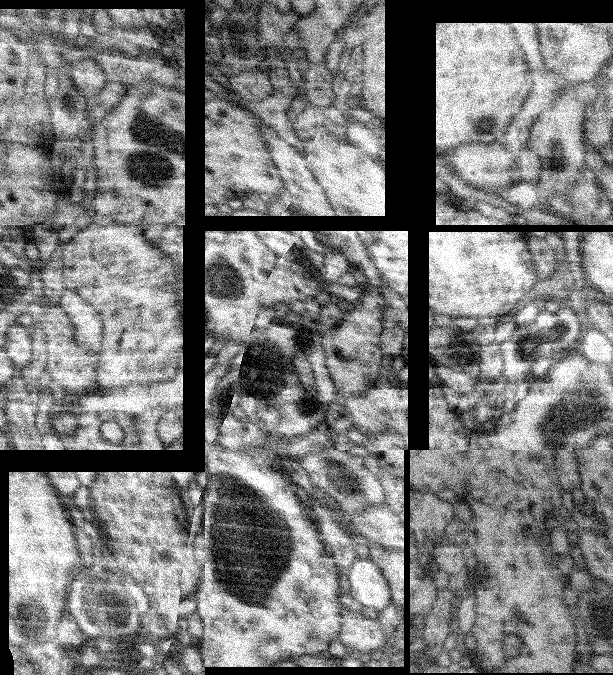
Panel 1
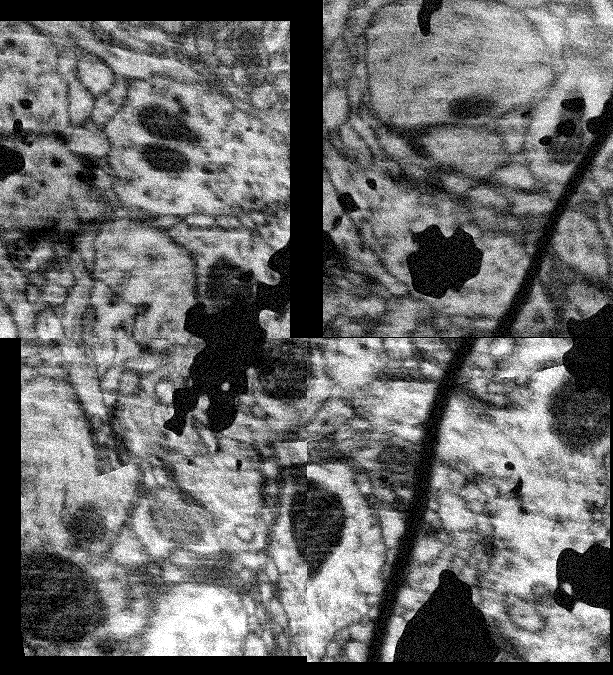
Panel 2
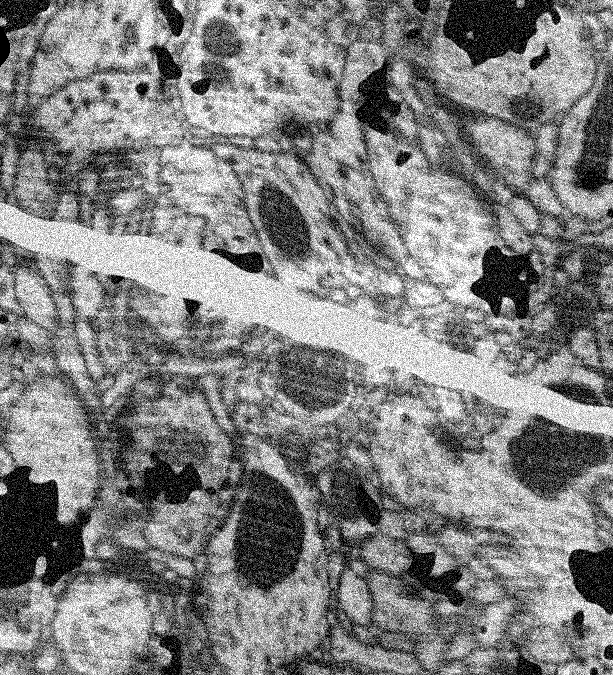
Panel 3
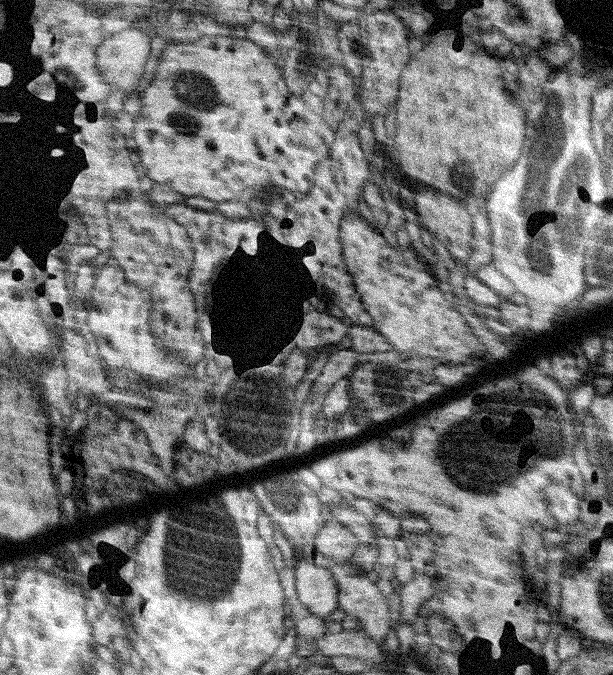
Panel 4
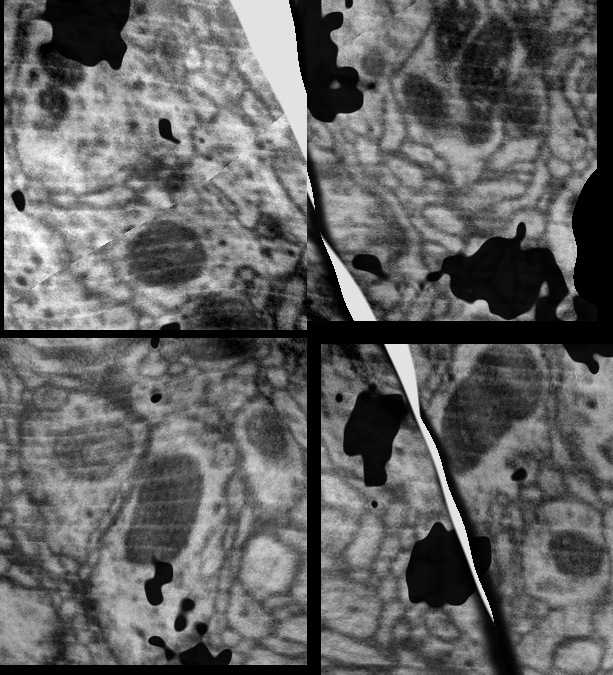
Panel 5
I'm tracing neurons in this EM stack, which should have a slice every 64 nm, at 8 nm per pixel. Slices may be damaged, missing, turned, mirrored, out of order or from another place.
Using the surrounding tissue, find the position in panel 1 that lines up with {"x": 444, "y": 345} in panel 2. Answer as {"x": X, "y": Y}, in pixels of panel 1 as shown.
{"x": 447, "y": 349}

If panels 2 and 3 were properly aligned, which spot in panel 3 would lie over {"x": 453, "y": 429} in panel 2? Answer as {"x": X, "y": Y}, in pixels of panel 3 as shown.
{"x": 430, "y": 474}

